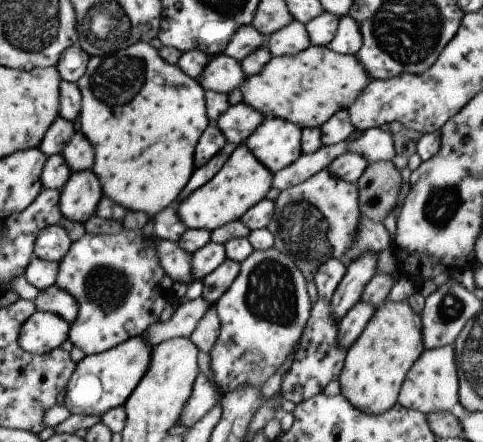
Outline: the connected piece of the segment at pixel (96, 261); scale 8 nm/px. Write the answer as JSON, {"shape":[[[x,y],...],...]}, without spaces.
{"shape":[[[121,230],[114,234],[84,233],[70,243],[66,255],[58,261],[58,271],[54,285],[76,299],[79,310],[76,321],[69,325],[67,340],[77,347],[84,356],[106,351],[126,341],[142,335],[144,329],[159,321],[164,305],[172,299],[172,280],[164,273],[156,257],[154,235],[144,238],[141,231]]]}

